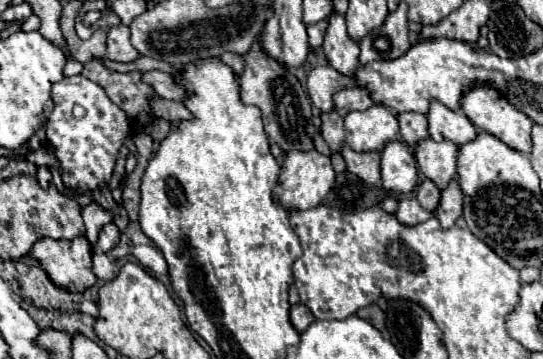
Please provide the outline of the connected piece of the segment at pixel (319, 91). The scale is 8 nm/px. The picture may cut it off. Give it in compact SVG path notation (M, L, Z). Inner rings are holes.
M315 66L307 76L307 92L321 112L331 112L331 96L341 88L351 88L353 78L345 78L331 66Z

